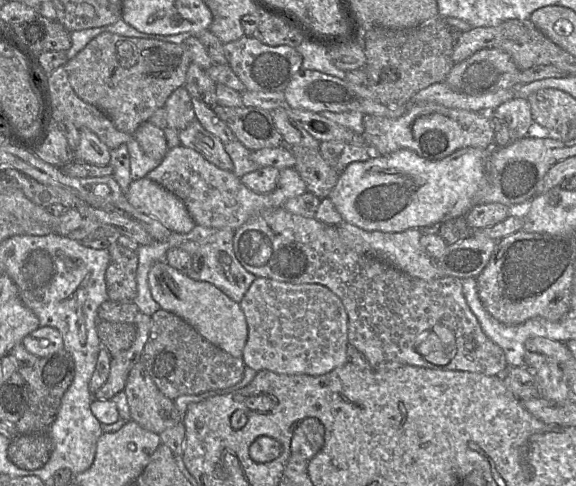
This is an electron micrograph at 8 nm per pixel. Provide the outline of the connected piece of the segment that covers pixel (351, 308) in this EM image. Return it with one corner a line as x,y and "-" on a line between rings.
283,207
272,208
250,218
235,230
233,235
233,251
237,260
250,273
260,278
270,278
293,284
317,283
326,286
342,301
348,315
348,343
359,350
368,360
373,370
386,370
401,366
418,366
429,369
459,370
481,373
488,376
503,375
508,368
505,354
500,346
493,342
482,330
477,317
469,308
463,294
460,278
442,276
432,280
412,277
407,273
377,258
357,252
349,247
339,235
336,225
328,225
317,221
314,217
306,218
288,212

